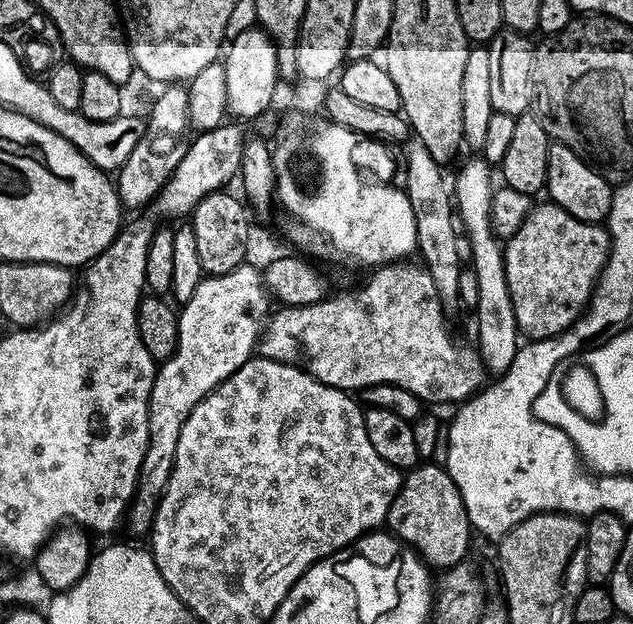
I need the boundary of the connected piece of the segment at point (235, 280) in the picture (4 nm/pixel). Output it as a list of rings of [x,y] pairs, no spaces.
[[[245,264],[225,274],[201,278],[198,288],[194,288],[194,296],[190,296],[190,300],[179,307],[176,319],[176,352],[165,362],[159,363],[148,401],[148,447],[140,469],[140,483],[136,485],[136,497],[133,498],[126,515],[127,525],[132,525],[134,533],[147,535],[151,531],[156,505],[164,495],[164,489],[170,480],[170,472],[174,468],[178,436],[190,412],[215,386],[224,383],[234,371],[242,368],[242,364],[246,364],[249,358],[253,357],[261,333],[270,317],[268,302],[270,303],[270,295],[264,287],[263,273],[259,269],[255,270],[251,264]]]

